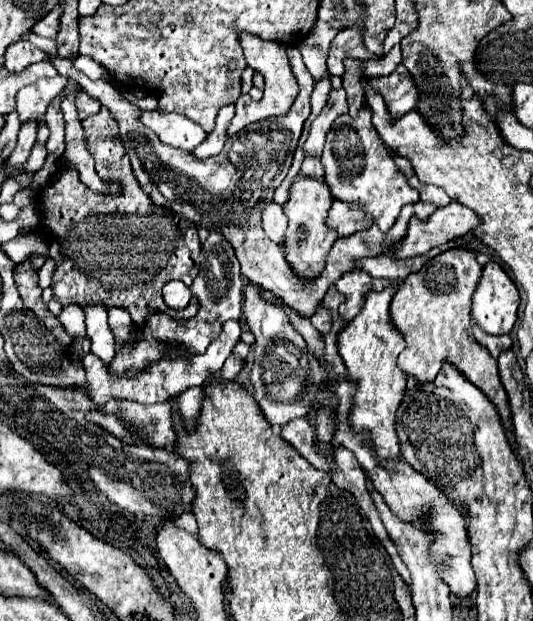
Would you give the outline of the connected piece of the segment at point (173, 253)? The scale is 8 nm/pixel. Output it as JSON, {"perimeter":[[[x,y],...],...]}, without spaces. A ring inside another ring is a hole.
{"perimeter":[[[101,109],[97,115],[87,117],[83,121],[83,131],[89,133],[85,143],[95,159],[97,175],[103,181],[121,181],[123,195],[101,197],[99,193],[93,193],[81,183],[77,169],[63,159],[59,163],[63,169],[37,191],[35,205],[41,211],[39,235],[49,243],[49,233],[45,233],[45,229],[51,231],[51,237],[61,245],[63,257],[53,273],[53,297],[61,305],[85,307],[89,303],[101,303],[107,309],[121,307],[129,311],[139,329],[143,329],[147,321],[147,309],[183,321],[193,317],[199,309],[195,297],[185,309],[175,311],[163,303],[161,287],[171,279],[191,285],[197,277],[201,251],[197,227],[189,225],[181,229],[181,217],[177,217],[177,213],[149,201],[131,171],[129,157],[117,137],[117,121],[109,117],[109,109]]]}

